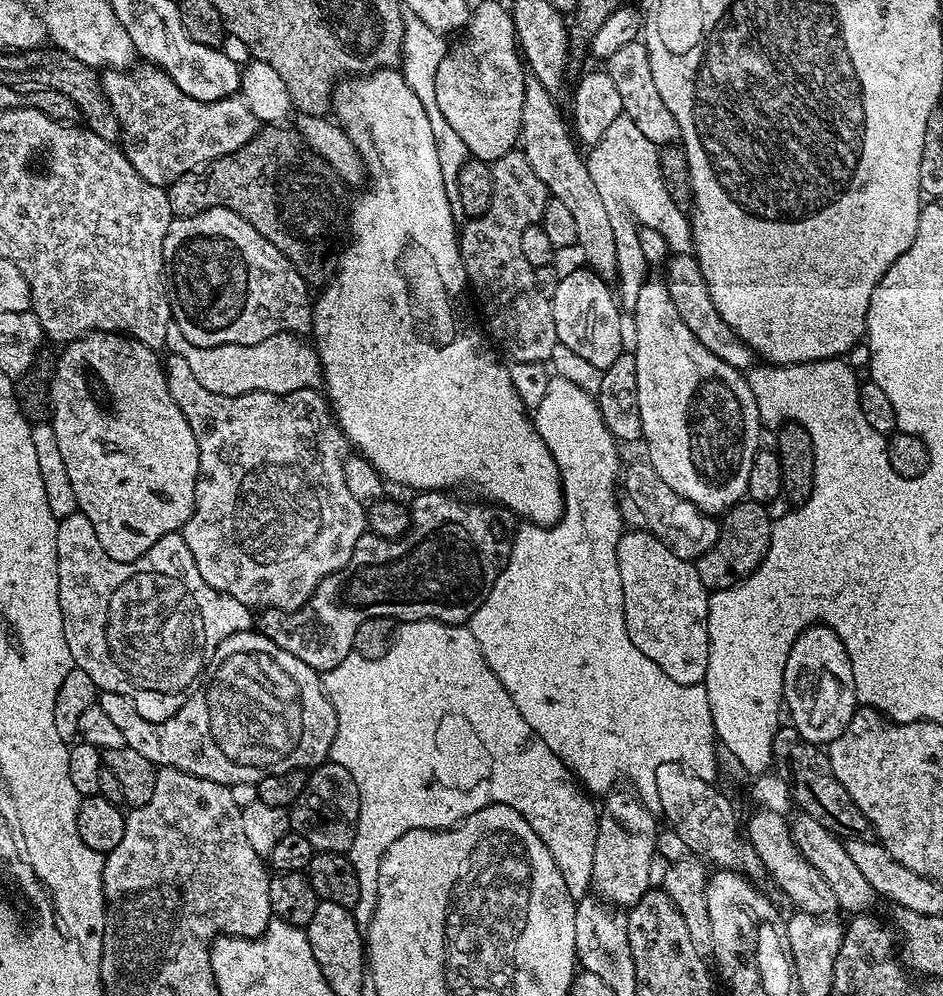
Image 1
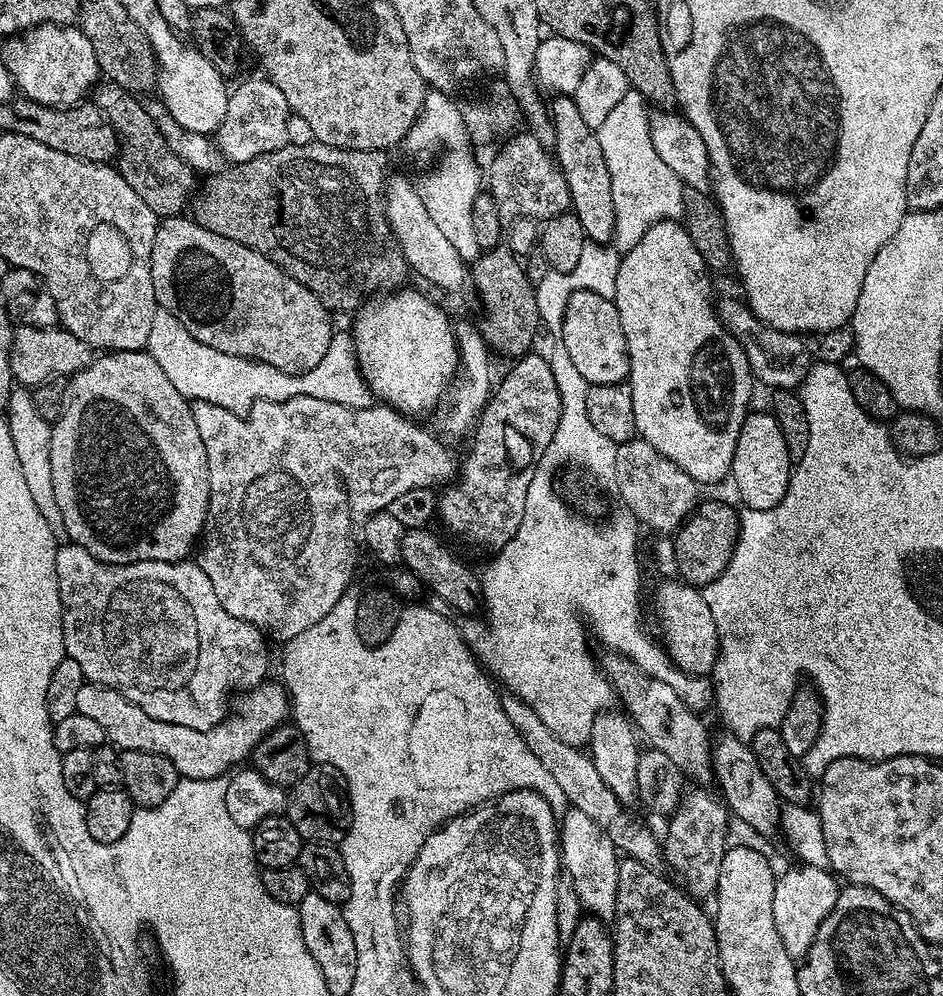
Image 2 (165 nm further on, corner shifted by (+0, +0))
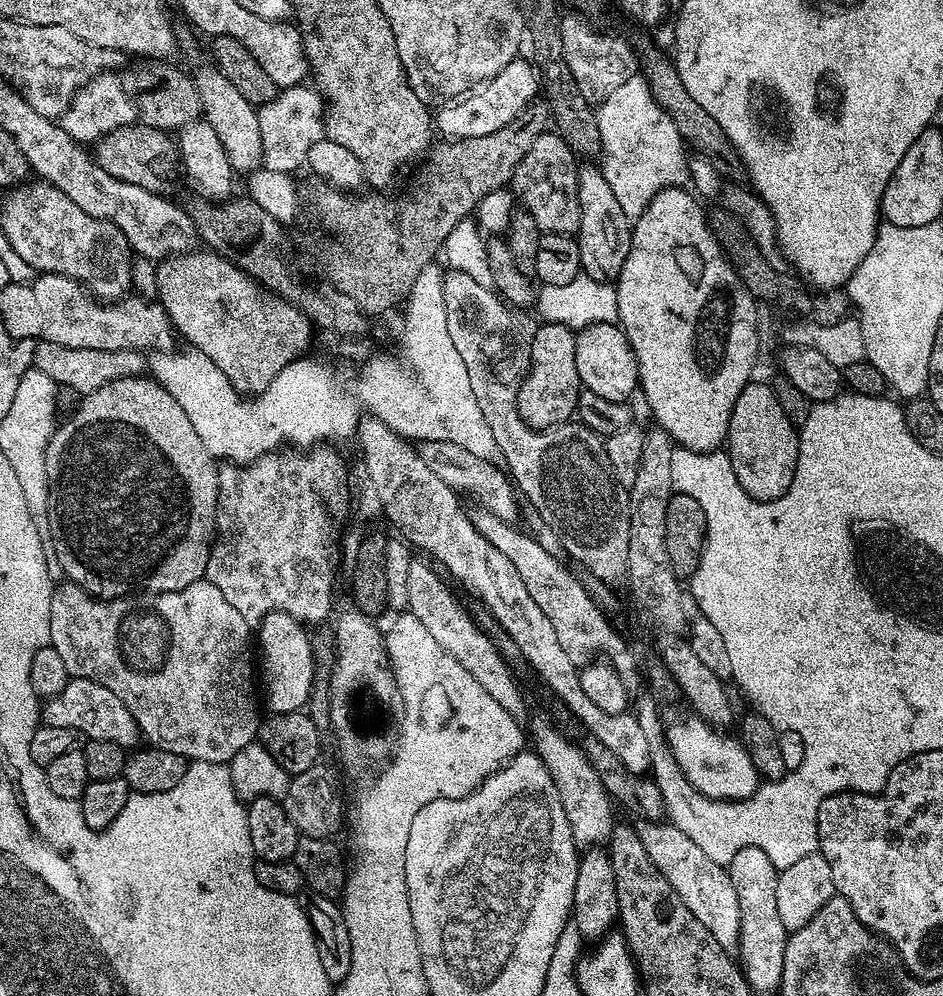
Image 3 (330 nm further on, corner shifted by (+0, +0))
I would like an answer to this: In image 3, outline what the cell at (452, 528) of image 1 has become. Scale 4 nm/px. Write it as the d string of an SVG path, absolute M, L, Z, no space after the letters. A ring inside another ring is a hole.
M544 322L540 326L530 336L530 363L516 399L521 418L537 430L569 423L576 416L576 403L582 391L576 361L576 332L564 324Z

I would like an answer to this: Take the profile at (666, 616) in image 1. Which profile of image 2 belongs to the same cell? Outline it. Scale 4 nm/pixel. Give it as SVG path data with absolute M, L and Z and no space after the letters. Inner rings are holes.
M679 578L665 579L657 586L652 600L664 631L662 644L673 664L690 676L708 676L720 653L720 635L716 632L714 618L710 618L710 606L706 606L703 591Z

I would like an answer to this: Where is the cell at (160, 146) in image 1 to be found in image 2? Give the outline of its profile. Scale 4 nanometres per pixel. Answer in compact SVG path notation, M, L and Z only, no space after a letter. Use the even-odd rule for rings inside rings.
M244 80L237 88L231 89L226 118L222 118L214 133L214 143L225 161L232 164L250 162L250 158L258 158L262 154L283 148L288 143L286 122L289 115L286 94L282 94L282 90L278 90L272 80Z

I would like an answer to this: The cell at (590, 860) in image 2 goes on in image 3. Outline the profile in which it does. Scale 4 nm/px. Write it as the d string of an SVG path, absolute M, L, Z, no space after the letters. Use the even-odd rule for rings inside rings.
M544 716L533 718L530 744L546 766L550 778L554 778L558 786L558 798L562 798L562 810L566 810L566 822L570 822L570 834L576 845L584 850L607 845L614 827L614 801L608 795L606 786L602 786L594 766L586 758L583 747L579 743L571 744Z

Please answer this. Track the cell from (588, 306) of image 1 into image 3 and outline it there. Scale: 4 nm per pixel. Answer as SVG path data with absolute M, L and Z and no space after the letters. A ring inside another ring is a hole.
M587 323L583 325L579 331L576 332L576 361L578 362L578 378L580 379L581 385L587 391L593 392L594 394L600 395L601 398L610 398L610 402L628 402L633 398L632 395L637 395L638 385L640 382L640 365L636 362L636 351L630 346L630 342L628 341L628 336L624 333L623 327L619 323L613 324L590 324Z

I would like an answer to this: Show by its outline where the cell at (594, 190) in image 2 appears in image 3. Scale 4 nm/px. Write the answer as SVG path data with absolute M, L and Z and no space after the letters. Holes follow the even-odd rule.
M581 163L576 177L578 206L582 210L582 218L574 239L580 251L582 272L598 283L615 282L620 279L620 271L632 249L633 221L626 218L618 198L614 198L614 190L610 190L610 182L606 182L604 173L595 163Z

